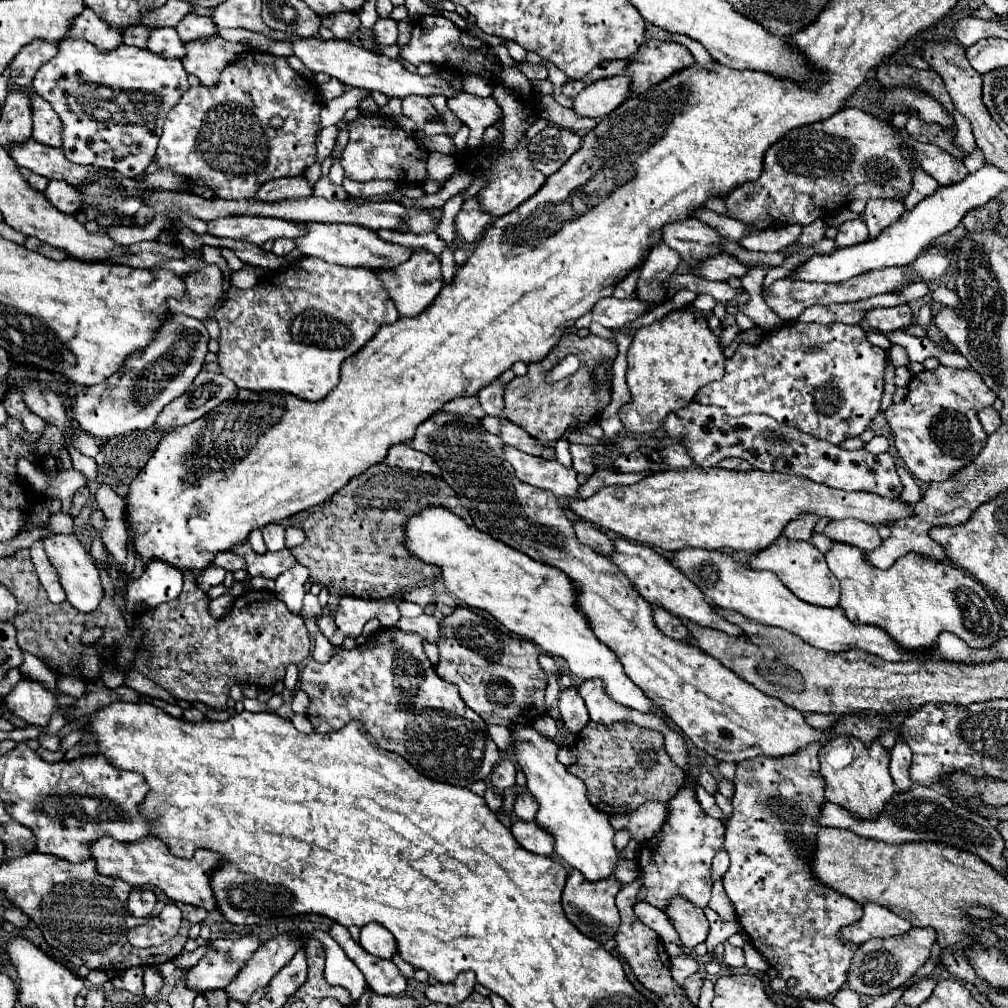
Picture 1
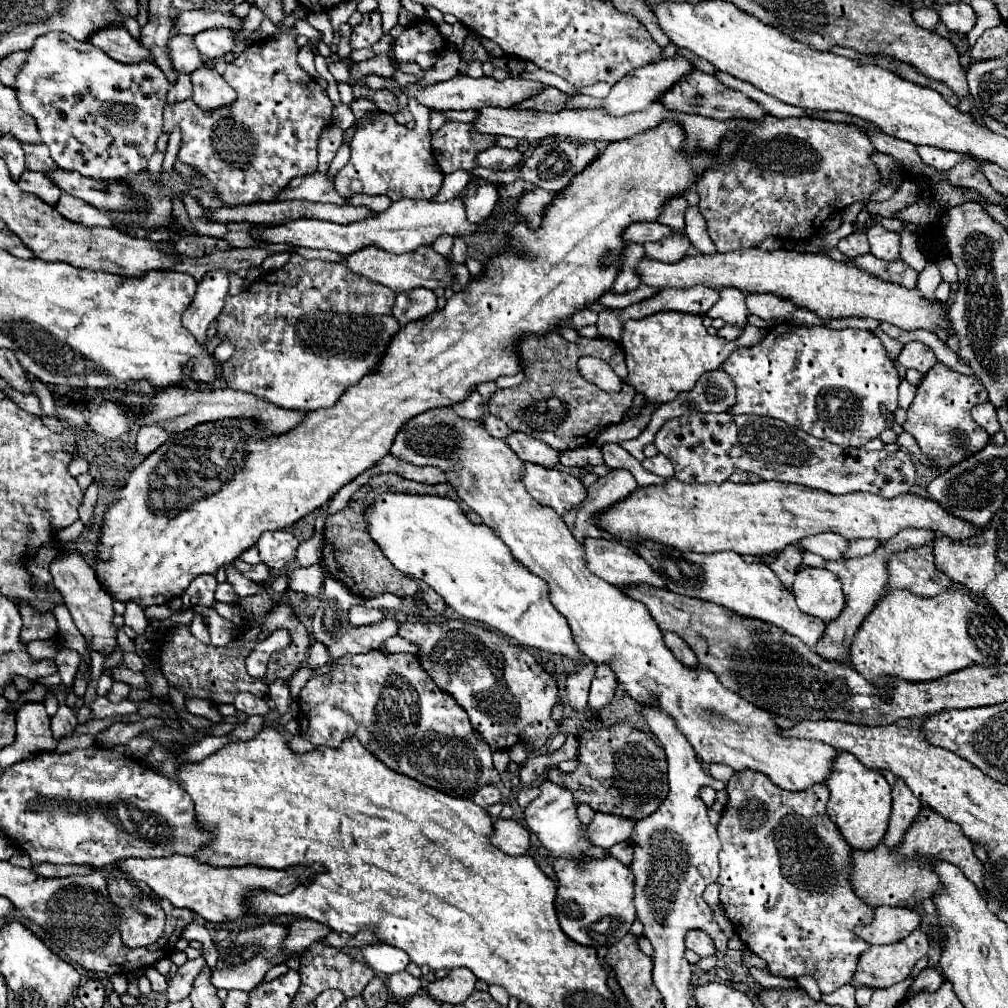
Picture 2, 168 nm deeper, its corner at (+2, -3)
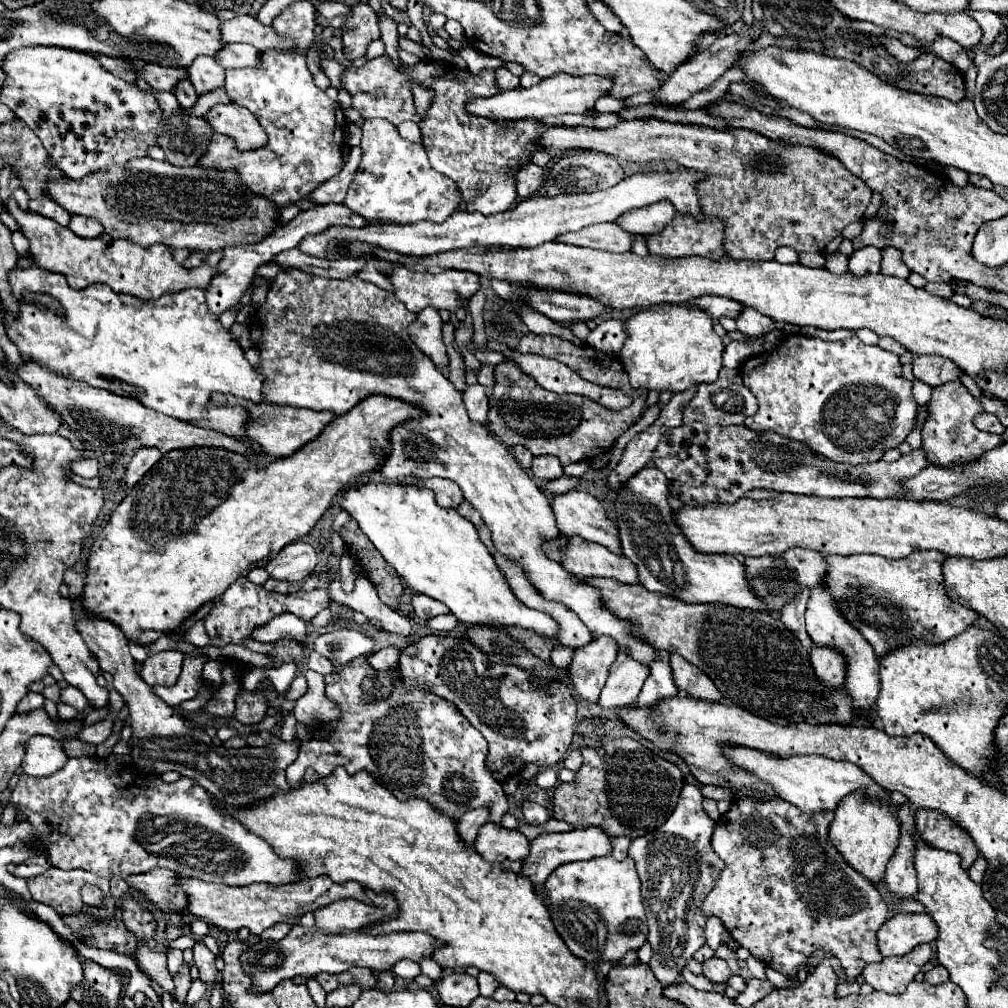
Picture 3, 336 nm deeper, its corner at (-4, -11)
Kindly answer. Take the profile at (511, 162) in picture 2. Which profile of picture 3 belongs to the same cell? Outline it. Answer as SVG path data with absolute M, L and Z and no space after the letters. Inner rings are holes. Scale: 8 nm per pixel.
M536 164L522 166L522 170L516 172L516 188L518 188L518 196L522 198L530 198L532 194L536 194L542 182L544 182L544 170Z

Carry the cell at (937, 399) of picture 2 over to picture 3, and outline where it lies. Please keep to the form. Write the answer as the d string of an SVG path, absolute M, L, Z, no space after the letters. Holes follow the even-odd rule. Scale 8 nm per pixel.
M960 380L932 388L932 398L926 404L926 408L928 418L922 426L922 448L930 464L942 468L950 468L954 464L966 464L978 460L984 452L1002 444L1002 436L982 432L974 426L974 419L983 412L983 407L980 400L974 398Z

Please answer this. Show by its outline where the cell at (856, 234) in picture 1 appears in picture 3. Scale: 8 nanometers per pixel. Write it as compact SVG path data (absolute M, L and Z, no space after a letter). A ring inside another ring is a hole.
M874 246L856 250L850 256L850 272L856 276L862 276L866 272L880 272L880 250L874 250Z

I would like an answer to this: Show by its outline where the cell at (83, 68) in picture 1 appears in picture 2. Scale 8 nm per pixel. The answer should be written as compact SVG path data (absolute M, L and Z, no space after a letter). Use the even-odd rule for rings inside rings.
M48 32L34 40L14 84L18 104L24 114L36 120L40 138L48 146L52 160L62 170L96 180L112 180L146 170L148 160L156 150L156 140L162 134L162 110L170 88L172 84L158 66L150 62L124 66L122 62L108 58L90 42L76 42L64 32Z

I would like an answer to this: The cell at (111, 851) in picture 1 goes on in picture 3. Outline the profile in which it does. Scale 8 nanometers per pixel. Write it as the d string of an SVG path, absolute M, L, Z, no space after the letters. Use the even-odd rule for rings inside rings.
M326 874L316 878L302 878L292 884L282 886L266 886L262 884L250 884L250 886L226 886L216 882L202 882L198 878L176 878L178 886L182 886L184 894L188 896L188 912L204 918L212 926L216 926L222 932L236 932L240 928L248 928L252 934L260 936L266 928L270 928L276 922L288 922L296 924L298 918L306 912L314 912L316 908L328 906L330 902L342 900L342 898L358 898L362 902L368 902L364 888L358 882L332 882Z

